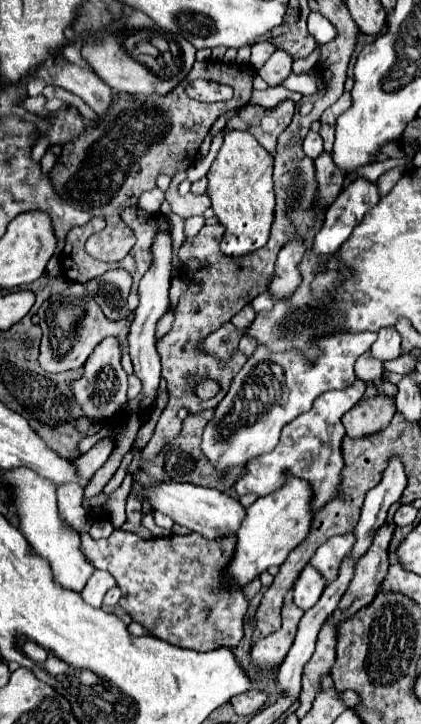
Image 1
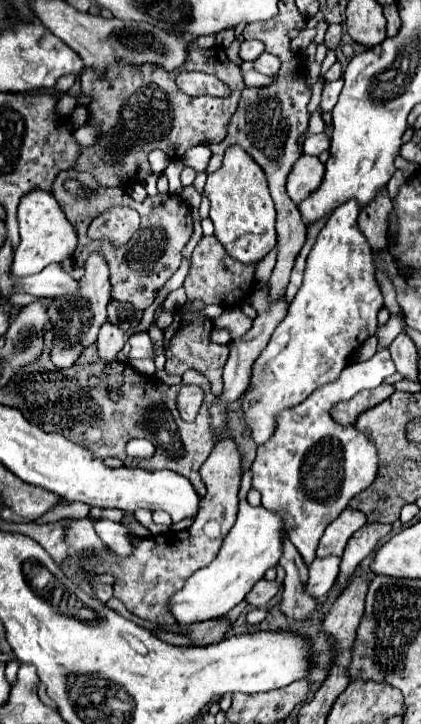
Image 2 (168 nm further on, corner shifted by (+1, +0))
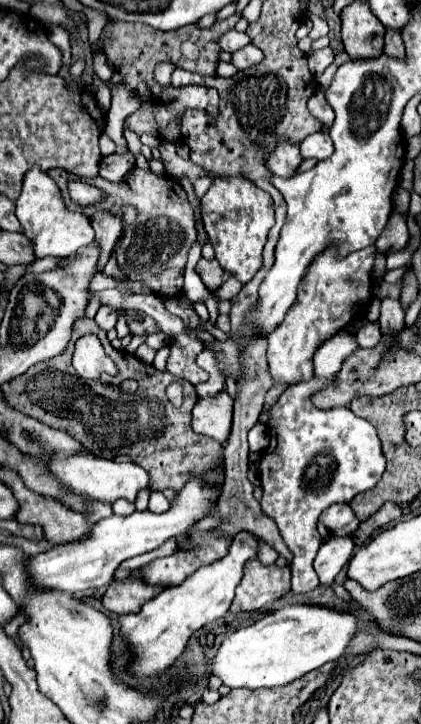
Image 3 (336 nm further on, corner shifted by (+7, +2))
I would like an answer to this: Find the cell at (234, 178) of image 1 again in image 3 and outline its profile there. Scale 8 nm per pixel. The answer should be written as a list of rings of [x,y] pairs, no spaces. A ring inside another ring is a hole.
[[[216,177],[202,197],[202,219],[220,267],[240,283],[248,283],[262,267],[262,249],[266,245],[268,231],[274,225],[272,197],[248,179]]]

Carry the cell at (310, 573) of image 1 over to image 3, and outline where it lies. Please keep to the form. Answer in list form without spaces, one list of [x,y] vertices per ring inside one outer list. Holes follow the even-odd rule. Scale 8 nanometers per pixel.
[[[332,537],[322,543],[322,547],[314,559],[314,569],[320,577],[320,585],[332,586],[336,595],[344,599],[350,607],[360,609],[344,587],[336,584],[334,580],[338,571],[352,557],[352,551],[354,551],[354,541],[350,537]]]

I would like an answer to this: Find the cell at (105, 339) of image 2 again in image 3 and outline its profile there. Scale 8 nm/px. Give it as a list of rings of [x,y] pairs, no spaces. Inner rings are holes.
[[[102,305],[102,307],[98,309],[98,313],[96,313],[96,323],[98,323],[104,331],[114,329],[116,319],[118,319],[118,311],[116,311],[114,307],[110,307],[110,305]]]

